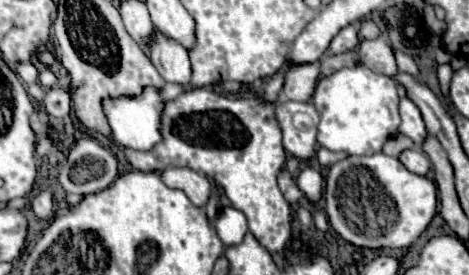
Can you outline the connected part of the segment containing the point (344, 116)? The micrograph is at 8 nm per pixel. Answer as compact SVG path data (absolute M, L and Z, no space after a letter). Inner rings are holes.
M364 64L342 68L318 80L312 104L318 108L318 144L328 150L342 150L348 154L376 154L384 142L398 132L398 94L390 76L376 74Z

